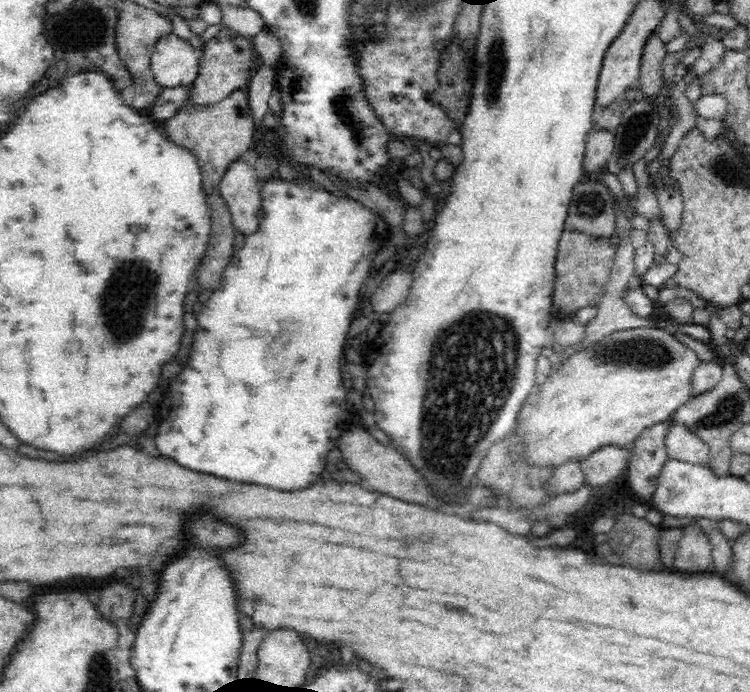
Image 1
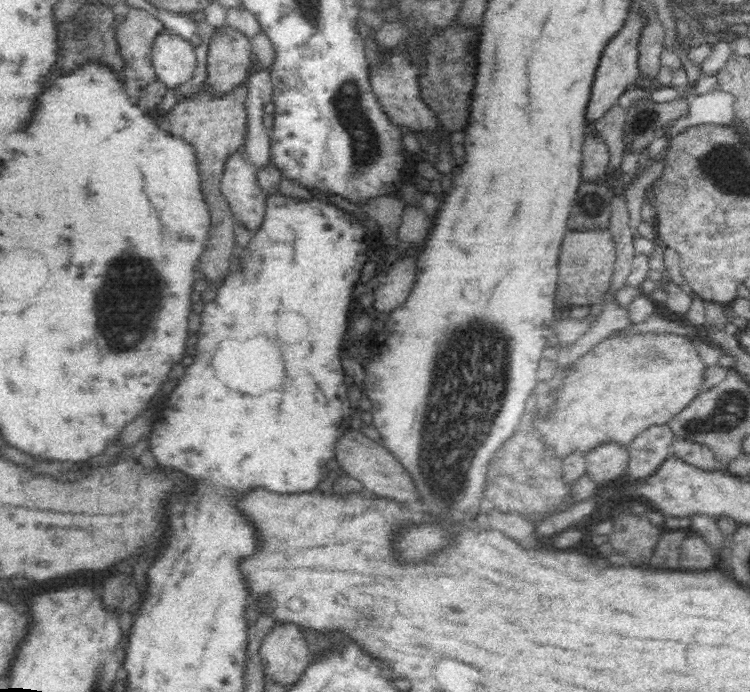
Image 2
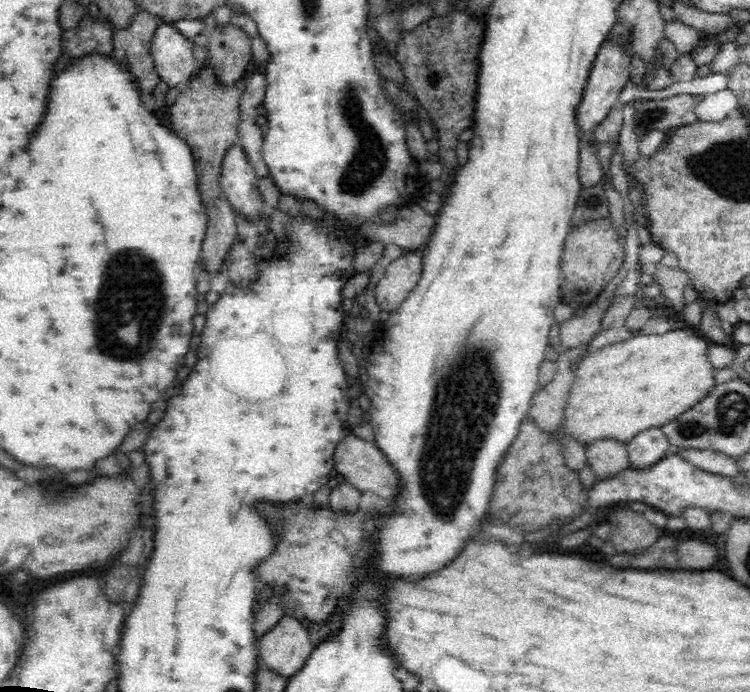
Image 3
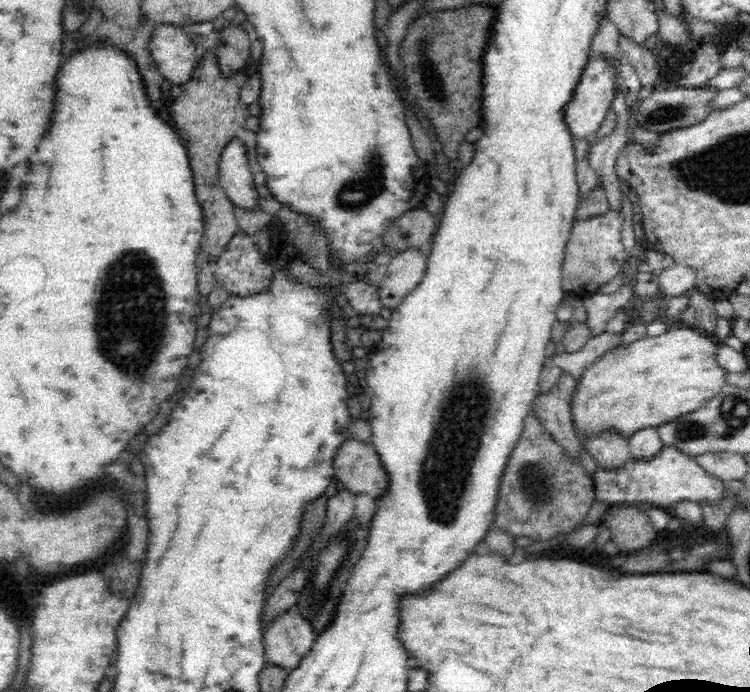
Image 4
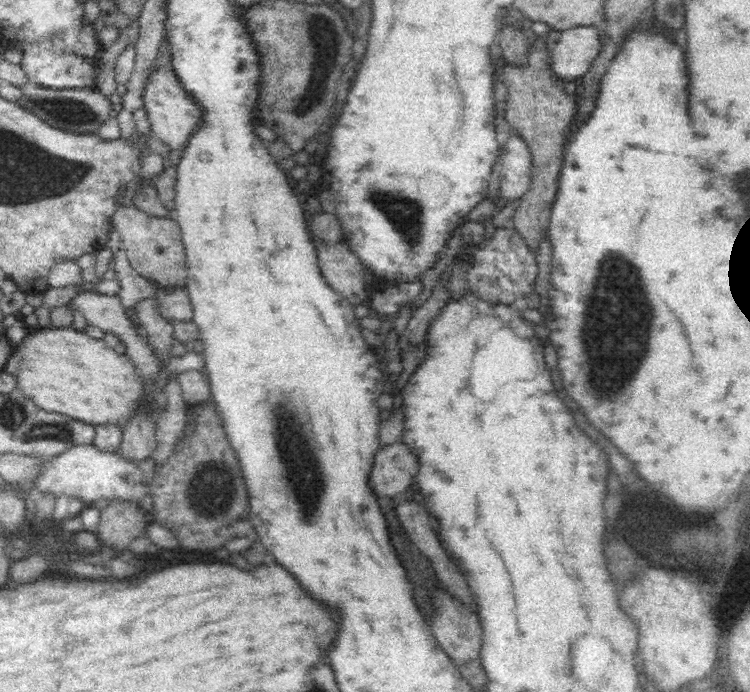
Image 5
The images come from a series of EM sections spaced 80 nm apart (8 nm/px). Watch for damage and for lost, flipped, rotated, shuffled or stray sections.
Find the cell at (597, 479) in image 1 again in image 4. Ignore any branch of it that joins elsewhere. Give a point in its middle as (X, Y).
(611, 450)

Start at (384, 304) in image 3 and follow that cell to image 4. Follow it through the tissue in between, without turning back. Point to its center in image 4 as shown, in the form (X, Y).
(406, 270)

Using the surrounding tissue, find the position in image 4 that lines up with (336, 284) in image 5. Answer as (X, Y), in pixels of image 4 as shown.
(413, 284)

